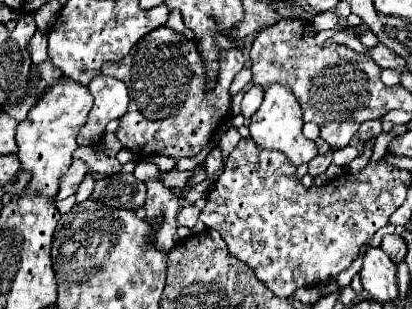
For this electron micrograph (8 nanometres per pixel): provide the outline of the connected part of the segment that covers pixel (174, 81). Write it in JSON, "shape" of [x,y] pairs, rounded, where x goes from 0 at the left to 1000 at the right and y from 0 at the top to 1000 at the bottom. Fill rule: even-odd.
{"shape":[[[383,87],[350,113],[316,172],[286,197],[286,204],[257,204],[248,210],[248,243],[282,249],[301,262],[316,288],[316,340],[306,372],[291,385],[291,411],[282,424],[286,456],[301,469],[301,482],[316,482],[335,508],[374,508],[374,502],[403,502],[403,508],[476,508],[515,450],[515,430],[529,417],[539,392],[553,392],[558,379],[558,275],[568,243],[592,217],[597,191],[587,159],[558,159],[534,165],[534,223],[524,249],[519,288],[495,288],[500,269],[500,210],[485,184],[481,146],[471,126],[442,120],[437,107],[422,107],[408,87]]]}

